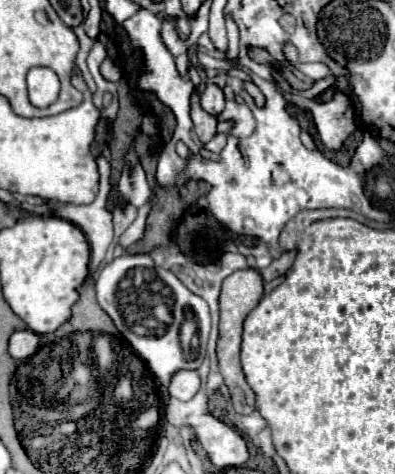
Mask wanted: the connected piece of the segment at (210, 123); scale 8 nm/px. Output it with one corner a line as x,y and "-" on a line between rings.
193,95
193,107
191,107
191,119
195,123
195,133
201,139
201,143
211,141
211,137
217,133
217,117
213,115
205,115
205,111
201,111
199,107
199,97

